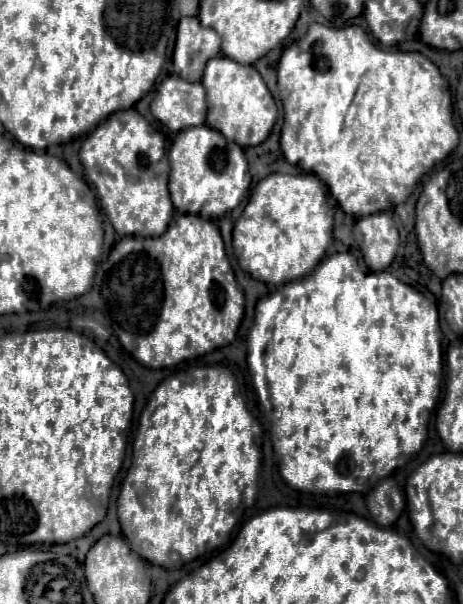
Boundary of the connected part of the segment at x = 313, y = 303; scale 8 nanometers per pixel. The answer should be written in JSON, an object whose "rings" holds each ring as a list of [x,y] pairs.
{"rings":[[[335,253],[325,257],[313,273],[307,277],[287,283],[259,300],[255,318],[247,339],[247,364],[252,377],[249,383],[241,387],[241,391],[255,391],[258,397],[259,411],[267,411],[267,403],[273,403],[273,423],[269,429],[275,459],[279,461],[283,479],[299,491],[309,493],[325,493],[325,491],[341,491],[341,493],[365,493],[369,487],[373,489],[377,479],[392,475],[404,466],[423,447],[427,438],[427,426],[433,407],[437,407],[441,397],[441,381],[443,379],[443,362],[441,359],[441,329],[439,315],[433,303],[429,303],[417,289],[401,283],[388,271],[363,272],[357,265],[357,259],[349,253]]]}

